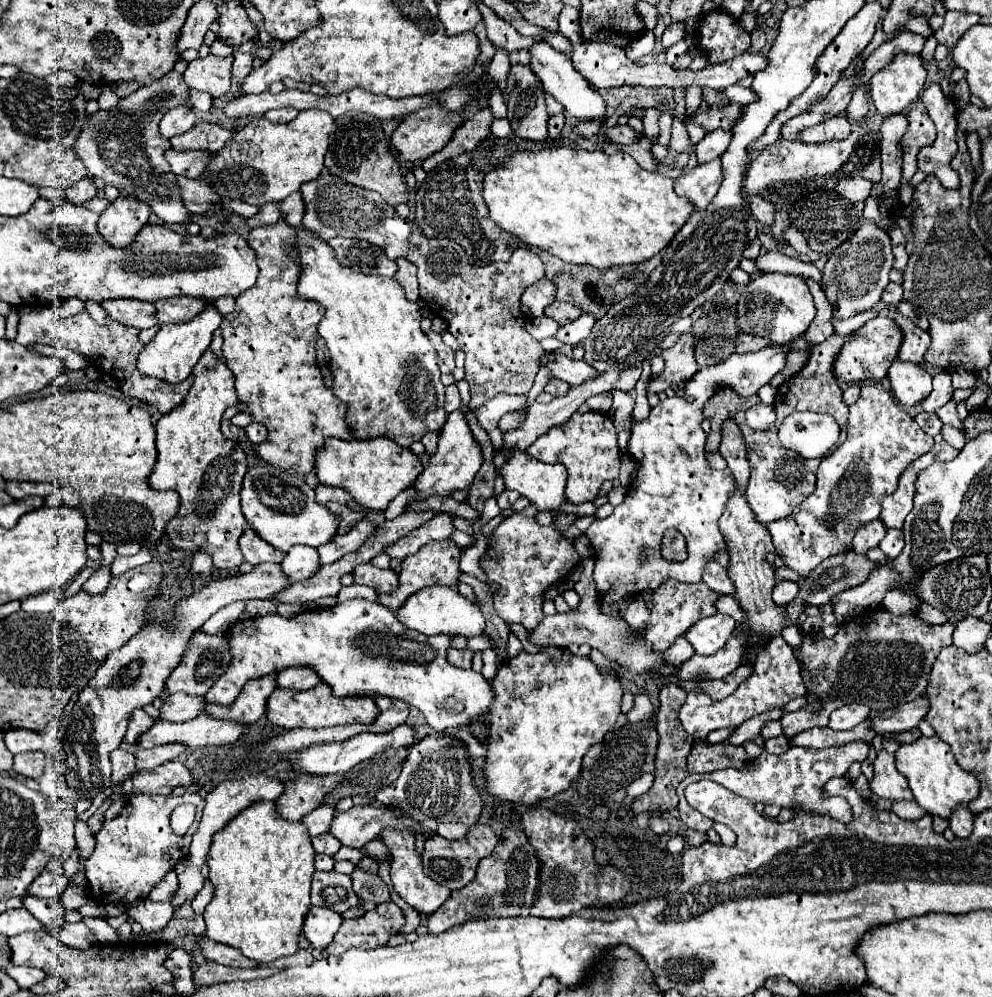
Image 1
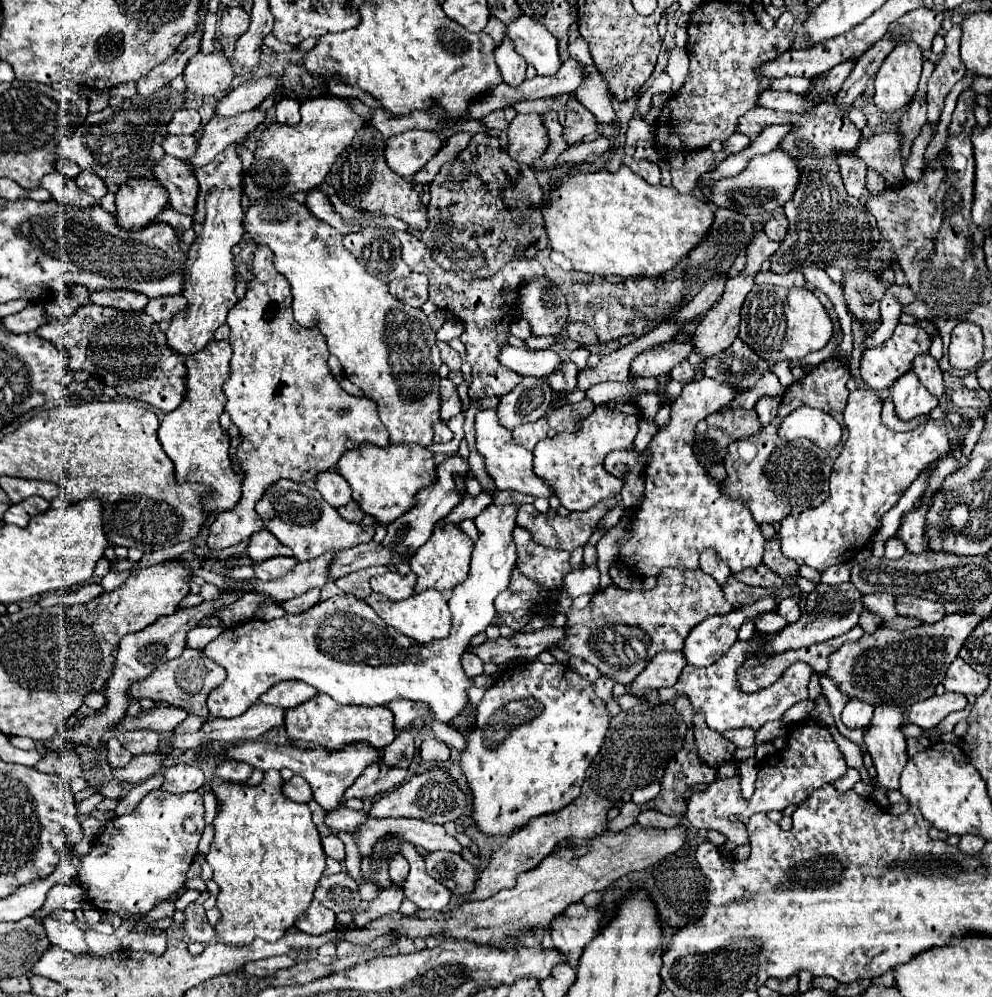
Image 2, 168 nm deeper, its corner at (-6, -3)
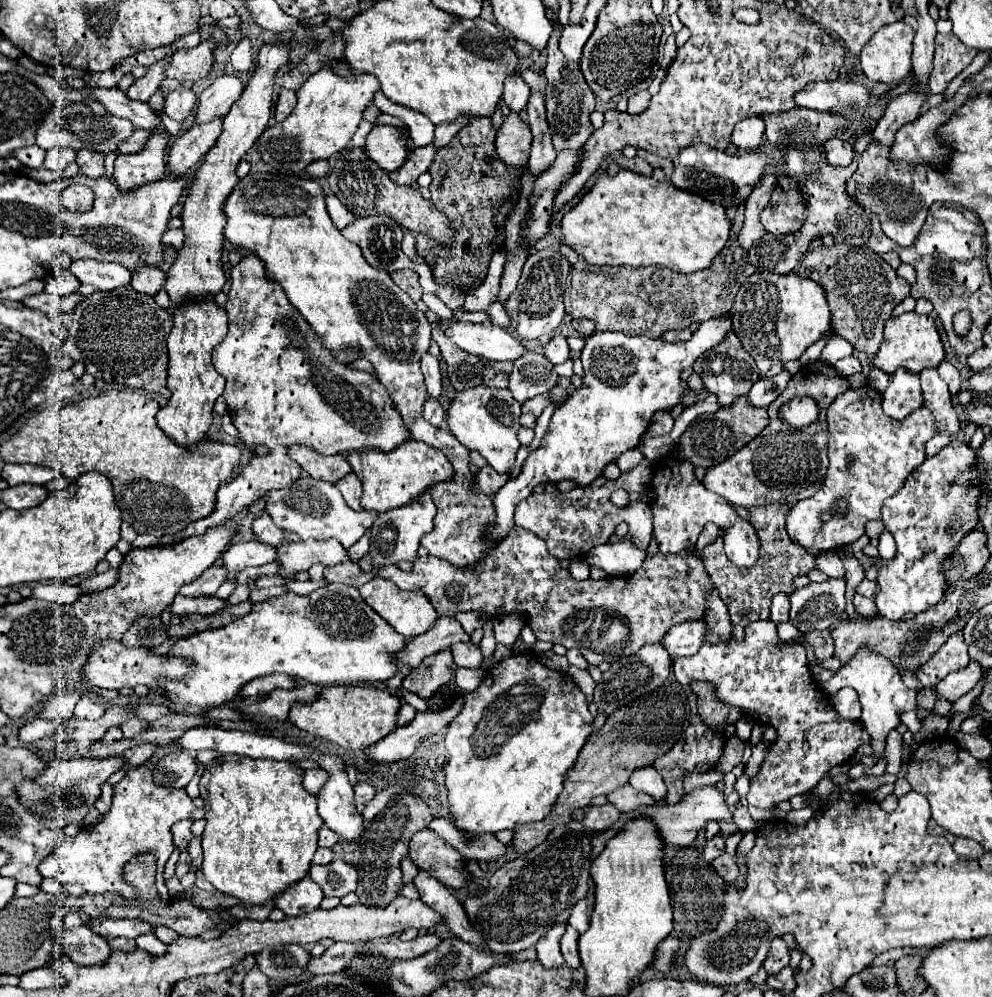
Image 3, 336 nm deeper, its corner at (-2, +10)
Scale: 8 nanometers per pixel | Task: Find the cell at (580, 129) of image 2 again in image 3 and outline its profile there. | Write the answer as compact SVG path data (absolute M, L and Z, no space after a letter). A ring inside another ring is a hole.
M554 24L552 38L546 46L548 50L548 62L544 66L544 76L546 76L546 118L550 124L550 134L552 134L552 144L556 152L562 150L578 150L584 146L584 142L590 138L594 126L590 122L590 114L594 112L594 94L584 82L584 76L580 72L580 66L576 62L570 62L558 48L558 40L562 34L562 26Z

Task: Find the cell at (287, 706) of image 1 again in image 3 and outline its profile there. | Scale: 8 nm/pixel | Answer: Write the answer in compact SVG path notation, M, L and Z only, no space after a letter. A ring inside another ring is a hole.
M330 686L312 704L296 704L290 710L290 722L300 730L330 740L348 750L366 750L396 730L400 698L388 690L368 686Z

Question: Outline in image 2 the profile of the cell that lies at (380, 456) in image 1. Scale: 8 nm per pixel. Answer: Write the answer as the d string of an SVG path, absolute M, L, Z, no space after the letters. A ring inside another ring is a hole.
M362 443L340 457L336 471L344 475L352 489L352 497L364 513L376 517L378 523L392 523L416 503L416 493L432 483L436 463L430 451L414 443L398 443L388 447Z

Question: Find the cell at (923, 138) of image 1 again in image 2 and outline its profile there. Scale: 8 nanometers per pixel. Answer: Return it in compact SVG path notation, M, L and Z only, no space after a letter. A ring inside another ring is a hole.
M952 25L952 29L944 37L944 55L928 79L928 91L926 91L928 123L938 123L938 117L944 109L944 97L966 73L964 65L960 63L960 53L958 53L960 37L962 37L962 25Z

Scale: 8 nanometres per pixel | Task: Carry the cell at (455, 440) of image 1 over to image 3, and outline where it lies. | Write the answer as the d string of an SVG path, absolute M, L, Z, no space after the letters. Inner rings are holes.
M430 492L422 494L416 502L402 506L400 510L390 510L388 514L378 514L372 530L370 530L370 556L372 556L372 566L382 568L396 564L400 560L418 560L418 548L420 548L420 538L428 534L434 528L434 516L436 516L436 506L432 504Z

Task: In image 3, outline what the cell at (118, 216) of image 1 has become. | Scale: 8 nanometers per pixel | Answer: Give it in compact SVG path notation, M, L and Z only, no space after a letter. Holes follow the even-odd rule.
M154 128L140 152L128 156L118 154L114 162L114 178L118 186L126 190L164 178L164 152L168 148L168 140L170 136L164 130Z

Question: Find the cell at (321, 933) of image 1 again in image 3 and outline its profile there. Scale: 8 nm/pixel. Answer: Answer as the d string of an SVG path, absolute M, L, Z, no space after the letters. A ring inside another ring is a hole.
M306 876L302 880L298 880L292 888L288 888L280 896L276 896L274 904L280 910L284 910L286 916L298 916L298 914L318 908L322 898L324 898L324 894L322 894L320 886L310 876Z

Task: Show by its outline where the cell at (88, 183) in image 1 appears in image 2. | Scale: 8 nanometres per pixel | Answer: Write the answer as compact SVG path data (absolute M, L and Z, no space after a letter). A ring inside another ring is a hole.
M82 171L82 173L76 177L76 185L78 185L84 193L92 195L96 201L108 193L108 187L106 187L104 179L100 179L98 175L94 175L92 171Z

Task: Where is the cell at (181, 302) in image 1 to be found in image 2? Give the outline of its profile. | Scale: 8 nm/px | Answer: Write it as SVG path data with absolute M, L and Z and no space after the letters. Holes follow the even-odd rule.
M170 295L170 297L160 297L160 299L152 299L148 301L148 307L144 309L156 323L164 321L164 319L172 319L176 313L186 311L188 303L184 295Z

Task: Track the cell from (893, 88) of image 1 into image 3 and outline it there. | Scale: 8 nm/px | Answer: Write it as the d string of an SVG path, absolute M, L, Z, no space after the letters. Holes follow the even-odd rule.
M894 22L888 26L882 26L862 48L860 52L860 64L870 82L886 82L886 84L898 84L902 82L910 70L912 70L912 38L914 30L906 22Z

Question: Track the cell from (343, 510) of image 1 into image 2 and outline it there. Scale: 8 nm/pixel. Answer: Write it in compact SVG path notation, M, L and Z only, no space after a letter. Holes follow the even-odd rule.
M350 503L350 505L346 505L346 507L340 507L338 513L340 513L344 519L354 521L354 523L362 523L362 519L364 519L364 513L360 511L360 507L358 507L356 503Z

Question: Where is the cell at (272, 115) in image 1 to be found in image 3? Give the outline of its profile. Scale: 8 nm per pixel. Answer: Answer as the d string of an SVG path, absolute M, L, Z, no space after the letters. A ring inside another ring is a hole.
M282 90L280 98L278 98L278 104L276 104L276 110L274 110L274 118L278 122L284 120L286 116L290 116L294 106L296 106L296 94L290 92L290 90Z

